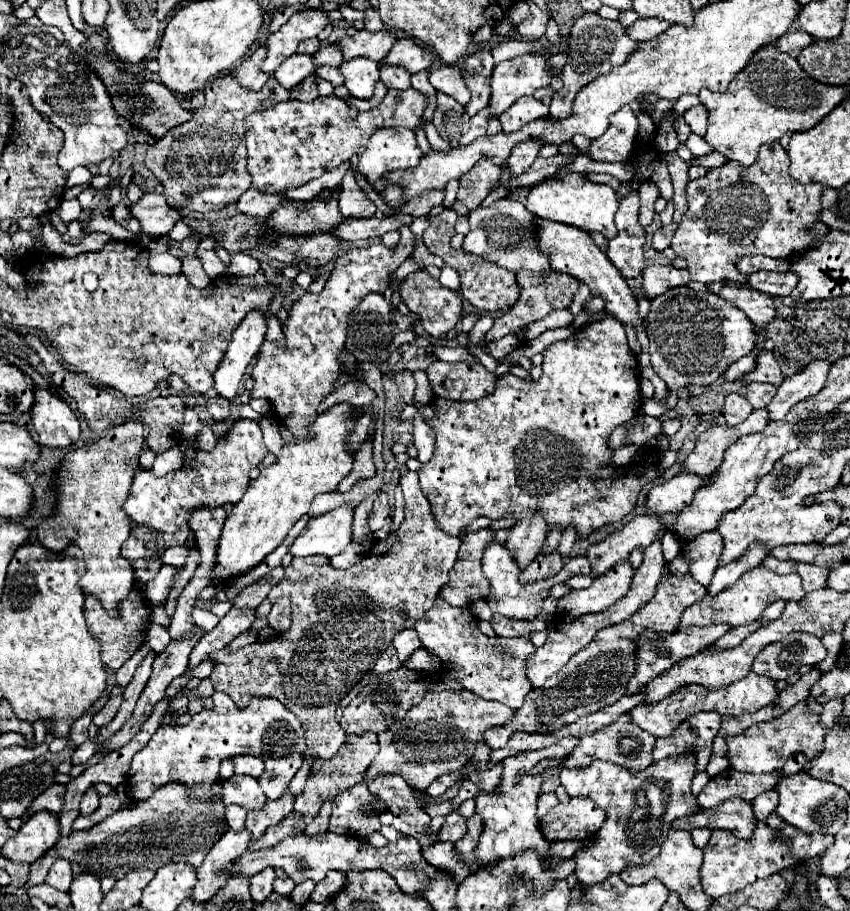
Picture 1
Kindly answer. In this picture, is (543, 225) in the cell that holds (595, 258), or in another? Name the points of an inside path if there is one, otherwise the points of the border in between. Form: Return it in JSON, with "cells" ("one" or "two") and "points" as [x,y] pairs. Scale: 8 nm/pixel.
{"cells":"one","points":[[565,246]]}

